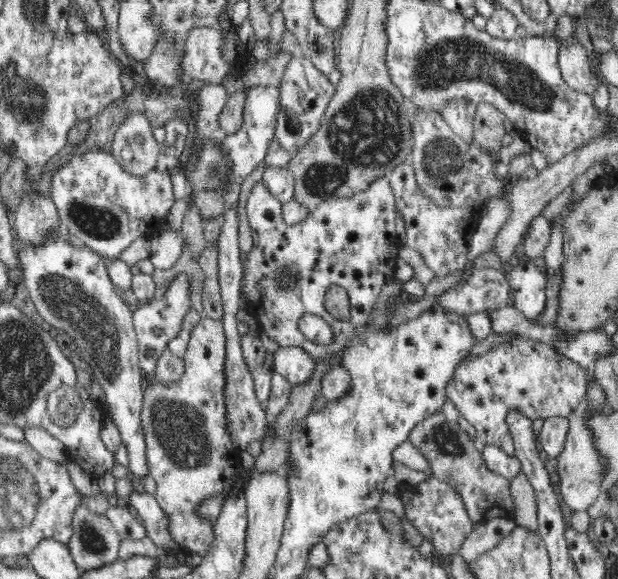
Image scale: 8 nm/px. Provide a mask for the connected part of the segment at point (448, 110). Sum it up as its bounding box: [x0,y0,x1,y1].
[442,99,476,143]

